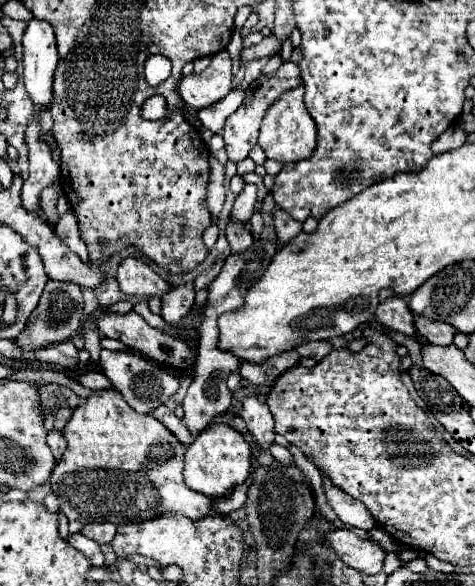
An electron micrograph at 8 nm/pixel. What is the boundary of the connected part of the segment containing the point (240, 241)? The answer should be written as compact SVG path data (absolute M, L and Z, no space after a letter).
M228 220L226 224L226 236L228 236L228 242L230 242L230 248L232 248L232 254L236 252L244 252L252 246L252 234L246 230L244 222L238 222L238 220Z

